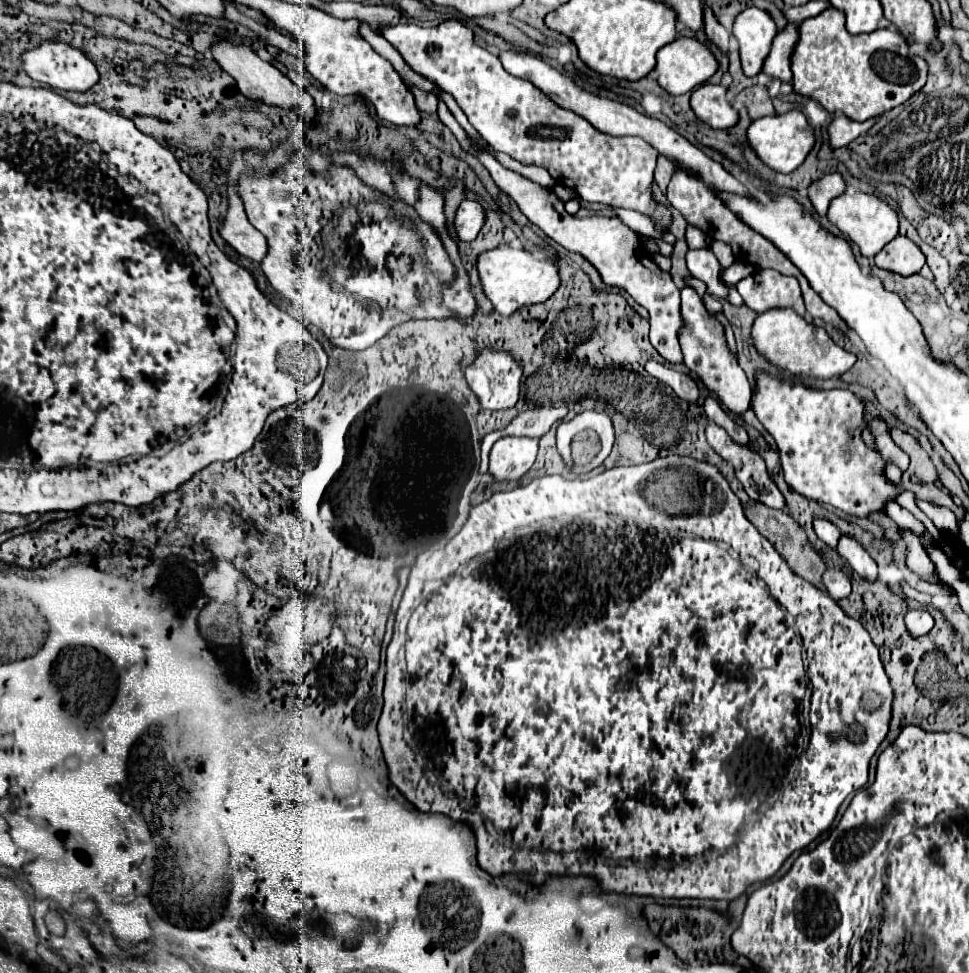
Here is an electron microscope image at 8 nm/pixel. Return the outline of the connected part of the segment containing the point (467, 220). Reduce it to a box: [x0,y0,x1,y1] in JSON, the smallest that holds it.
[456,200,486,242]

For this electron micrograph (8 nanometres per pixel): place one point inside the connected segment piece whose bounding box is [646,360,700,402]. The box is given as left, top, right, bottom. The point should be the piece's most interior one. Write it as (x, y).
(685, 386)

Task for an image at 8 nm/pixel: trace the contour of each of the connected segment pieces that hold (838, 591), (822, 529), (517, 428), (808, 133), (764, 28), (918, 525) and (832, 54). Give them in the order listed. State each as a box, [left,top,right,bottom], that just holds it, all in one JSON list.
[[824,568,852,600],[814,516,840,548],[480,406,568,472],[748,110,816,174],[734,8,778,76],[884,500,924,536],[792,8,928,122]]

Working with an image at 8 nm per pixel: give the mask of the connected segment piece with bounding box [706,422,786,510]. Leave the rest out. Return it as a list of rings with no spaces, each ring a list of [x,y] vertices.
[[[714,422],[706,428],[706,438],[708,438],[708,444],[724,460],[732,462],[732,466],[736,470],[736,478],[740,480],[740,484],[744,486],[744,490],[750,498],[762,500],[766,506],[778,508],[778,510],[786,506],[786,500],[784,500],[782,492],[778,490],[774,480],[770,478],[770,474],[766,470],[766,464],[756,450],[752,450],[746,444],[734,442],[726,434],[726,430],[720,428]]]

